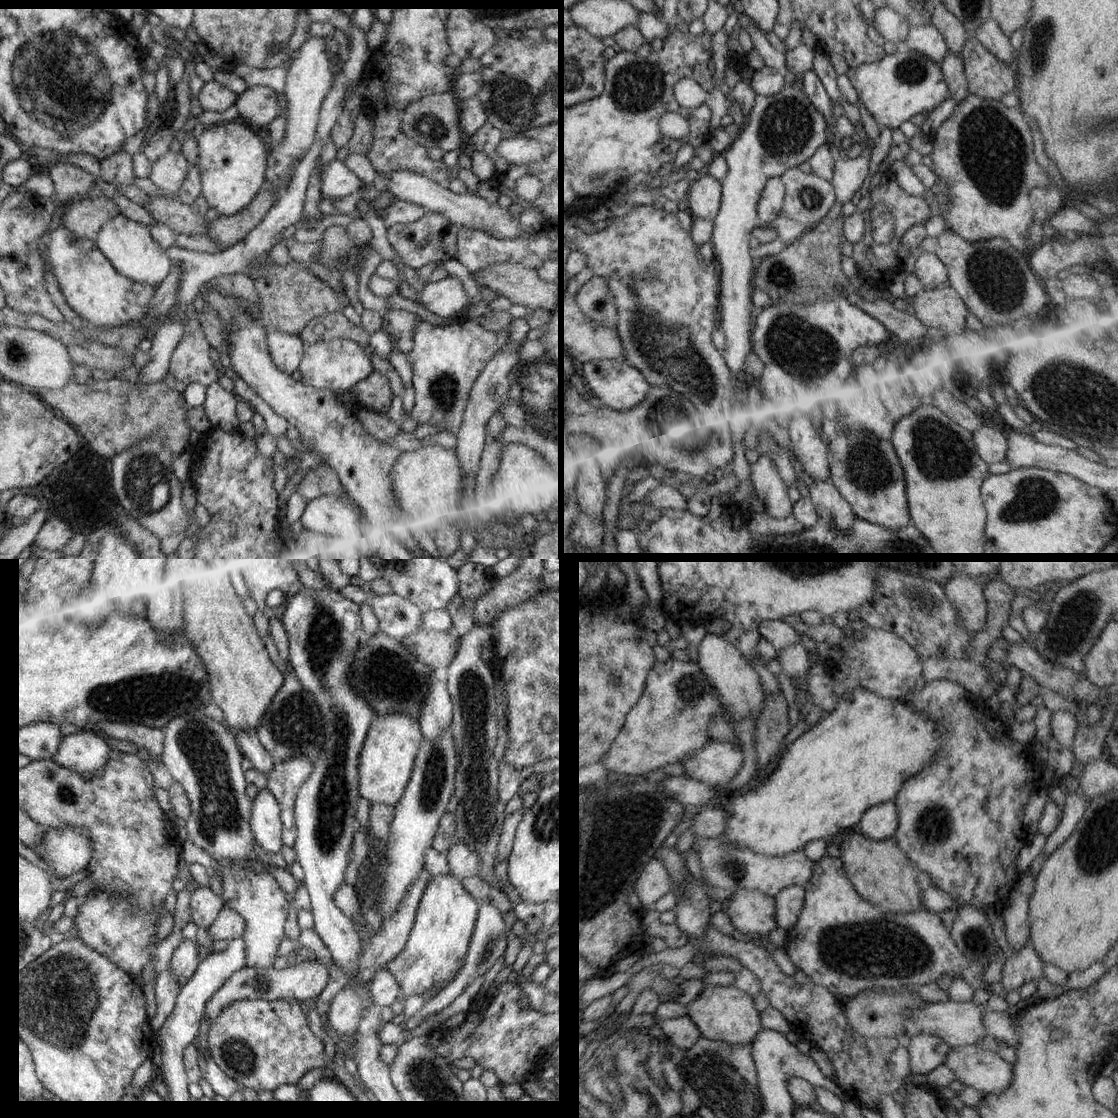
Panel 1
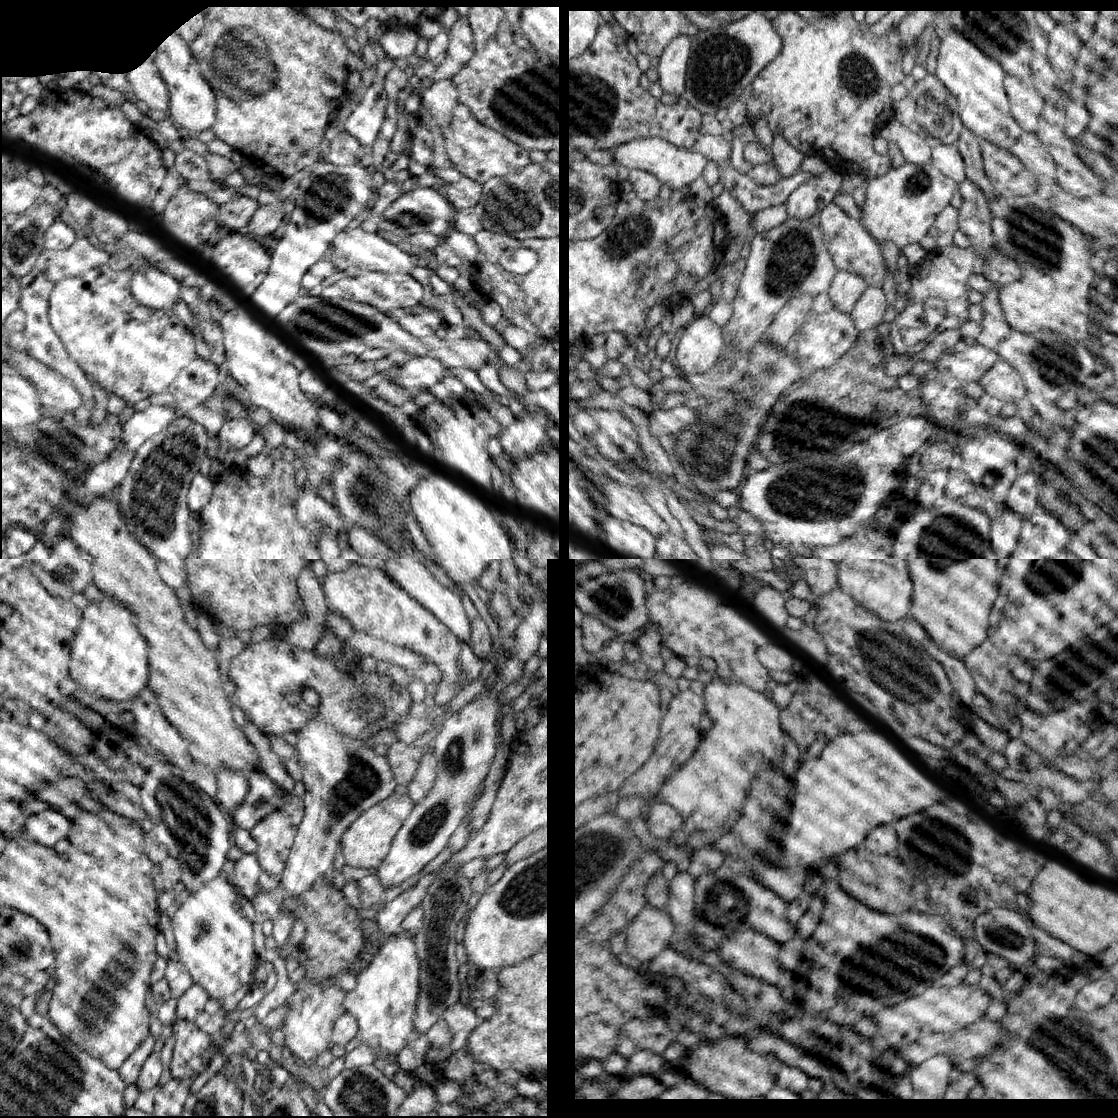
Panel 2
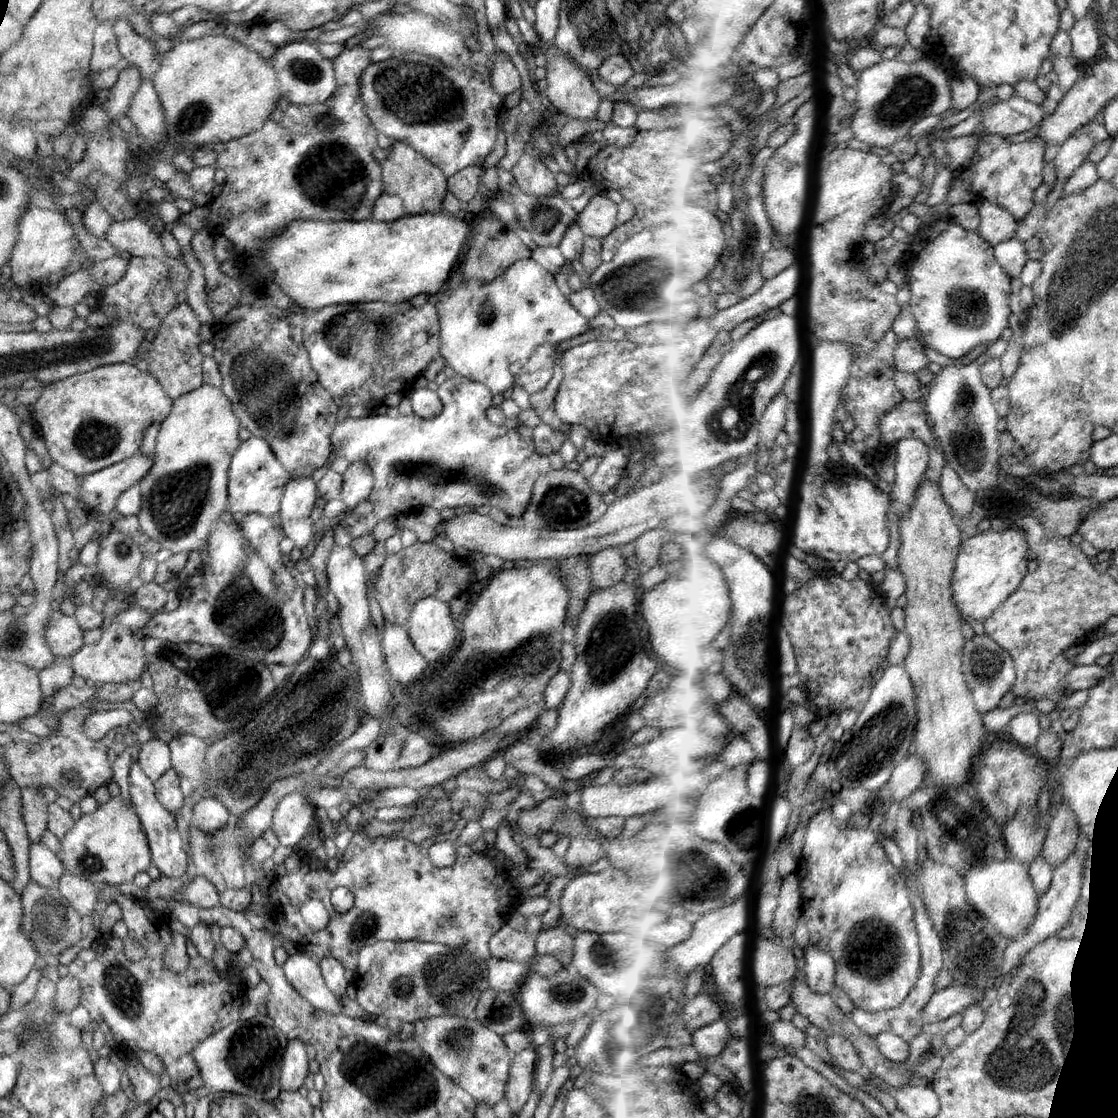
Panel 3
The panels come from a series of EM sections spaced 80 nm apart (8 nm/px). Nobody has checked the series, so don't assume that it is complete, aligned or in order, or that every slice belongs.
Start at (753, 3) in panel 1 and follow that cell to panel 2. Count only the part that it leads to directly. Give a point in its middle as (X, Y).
(790, 162)

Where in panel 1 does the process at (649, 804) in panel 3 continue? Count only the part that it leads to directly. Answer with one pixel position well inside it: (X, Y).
(446, 298)

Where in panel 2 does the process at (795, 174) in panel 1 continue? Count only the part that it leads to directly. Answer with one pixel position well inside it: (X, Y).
(827, 340)

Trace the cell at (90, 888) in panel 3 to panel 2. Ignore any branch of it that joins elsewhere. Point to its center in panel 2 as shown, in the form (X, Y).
(916, 151)

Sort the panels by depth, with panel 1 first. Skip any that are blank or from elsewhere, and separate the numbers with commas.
1, 2, 3

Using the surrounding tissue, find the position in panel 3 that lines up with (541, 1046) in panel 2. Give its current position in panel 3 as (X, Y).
(664, 149)

